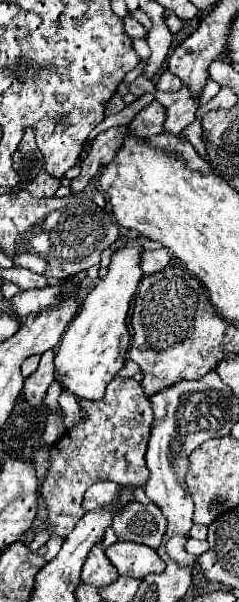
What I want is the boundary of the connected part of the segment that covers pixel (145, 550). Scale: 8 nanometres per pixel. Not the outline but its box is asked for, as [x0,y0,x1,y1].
[104,541,166,579]

